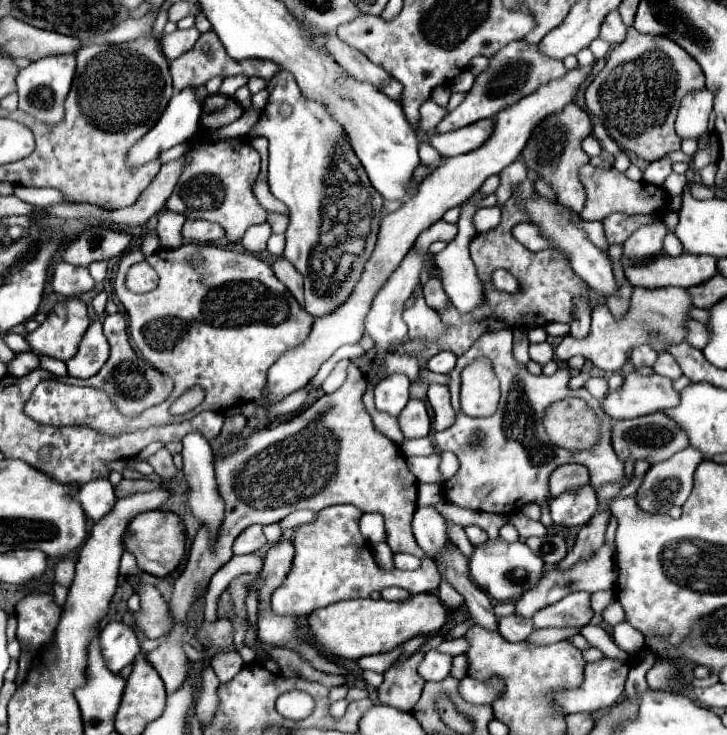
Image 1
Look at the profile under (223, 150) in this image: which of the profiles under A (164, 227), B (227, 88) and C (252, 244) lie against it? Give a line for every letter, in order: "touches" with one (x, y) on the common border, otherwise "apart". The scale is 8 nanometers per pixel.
A: touches (176, 211)
B: apart
C: touches (251, 226)

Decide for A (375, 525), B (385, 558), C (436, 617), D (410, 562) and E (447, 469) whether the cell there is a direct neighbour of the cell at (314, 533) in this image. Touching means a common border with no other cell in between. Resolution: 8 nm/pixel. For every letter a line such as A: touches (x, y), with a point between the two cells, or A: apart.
A: touches (360, 530)
B: touches (378, 564)
C: touches (338, 601)
D: touches (410, 569)
E: apart

